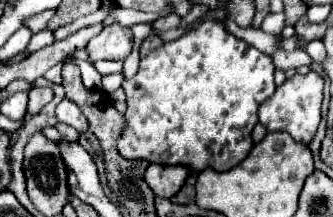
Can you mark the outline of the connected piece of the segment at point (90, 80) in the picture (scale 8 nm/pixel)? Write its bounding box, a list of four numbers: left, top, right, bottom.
[71,58,103,90]

